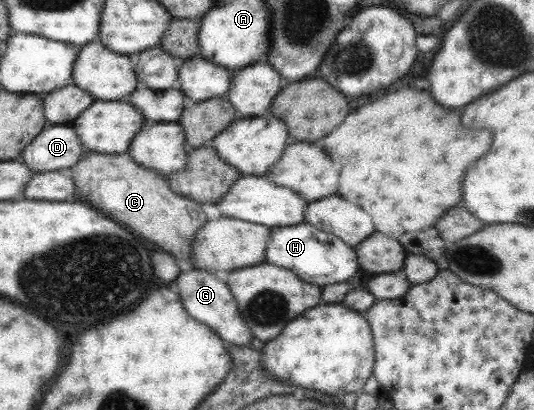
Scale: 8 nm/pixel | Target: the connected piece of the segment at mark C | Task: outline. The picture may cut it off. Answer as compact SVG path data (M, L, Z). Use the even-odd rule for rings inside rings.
M83 150L77 162L69 168L69 178L74 184L74 194L89 202L89 206L103 216L109 216L113 220L121 220L125 226L129 226L133 232L141 234L149 242L157 244L161 250L169 252L183 268L192 268L190 264L190 242L195 233L205 224L205 214L201 211L201 205L189 200L187 197L171 192L168 182L157 172L140 167L125 153L101 154L95 151Z

